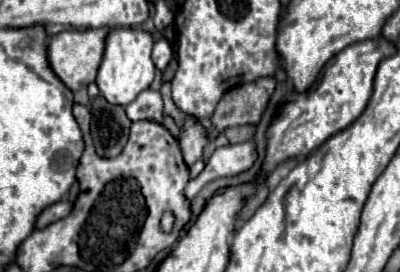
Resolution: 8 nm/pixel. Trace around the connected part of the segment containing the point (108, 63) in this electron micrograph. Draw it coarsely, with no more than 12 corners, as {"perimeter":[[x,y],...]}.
{"perimeter":[[108,32],[96,84],[126,106],[152,84],[154,36]]}

